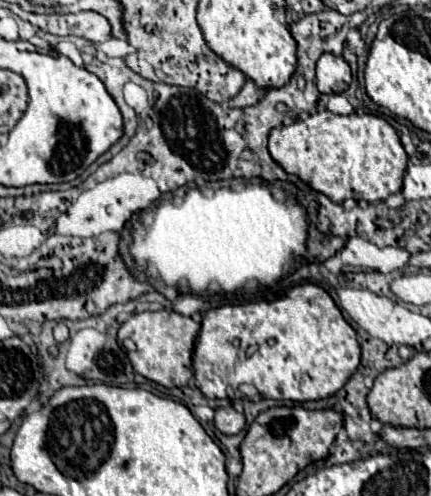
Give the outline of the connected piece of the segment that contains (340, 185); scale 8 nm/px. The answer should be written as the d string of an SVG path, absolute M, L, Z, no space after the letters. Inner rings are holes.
M319 110L315 114L309 114L303 120L295 120L287 126L273 128L269 134L269 154L287 174L299 176L305 184L325 194L333 202L343 202L347 198L367 200L367 202L387 200L387 196L397 194L401 190L401 180L407 166L407 154L393 126L379 116L365 114L365 112L337 116L329 110Z

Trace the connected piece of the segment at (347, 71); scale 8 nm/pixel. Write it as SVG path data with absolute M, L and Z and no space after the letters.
M323 52L317 60L317 88L323 94L341 94L351 84L351 68L343 56Z

